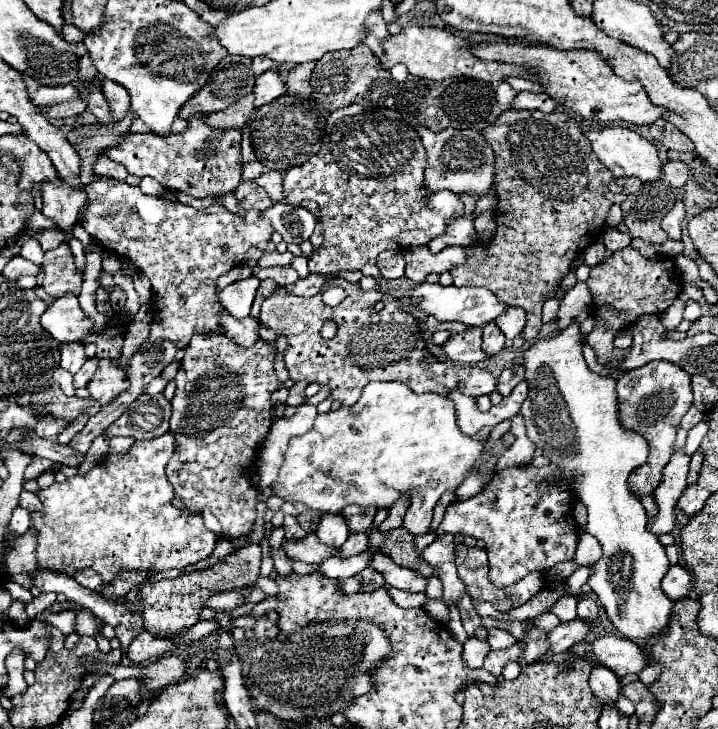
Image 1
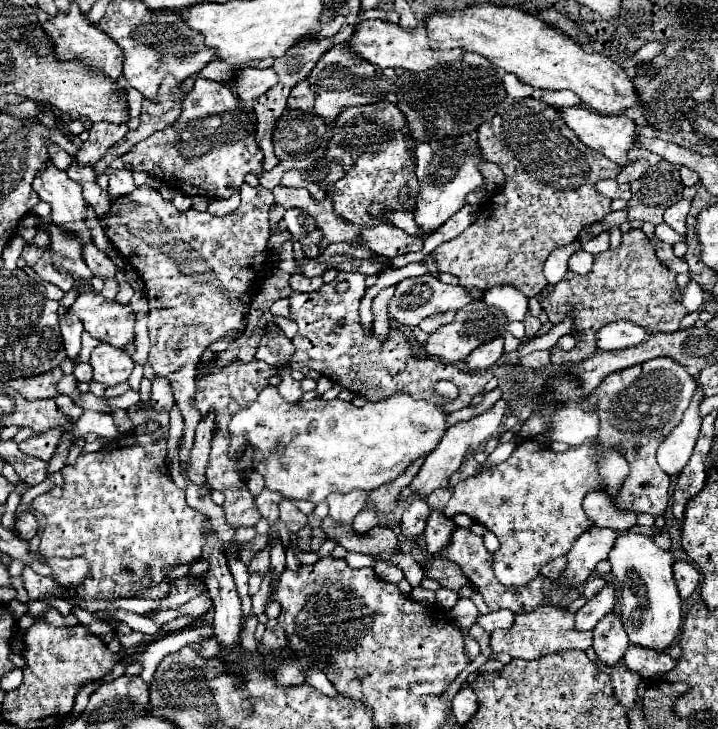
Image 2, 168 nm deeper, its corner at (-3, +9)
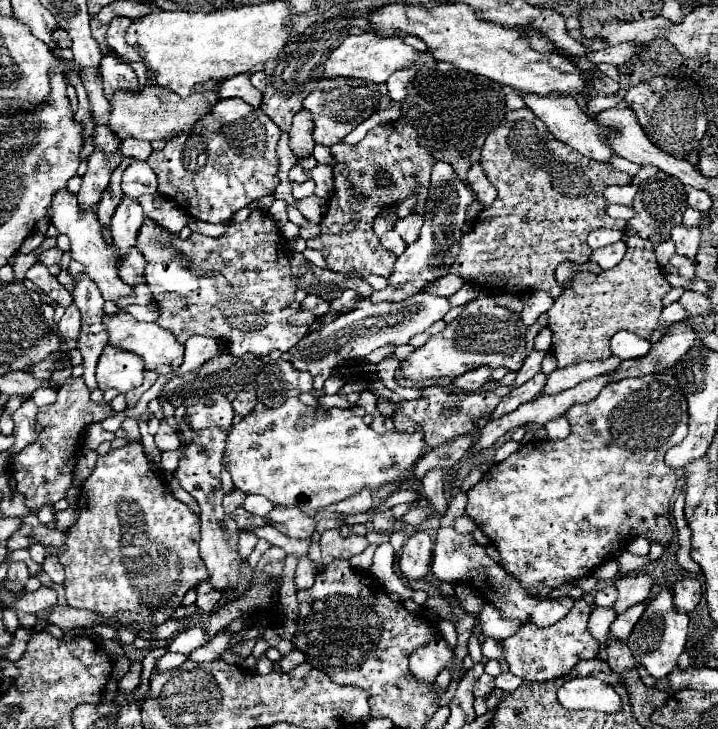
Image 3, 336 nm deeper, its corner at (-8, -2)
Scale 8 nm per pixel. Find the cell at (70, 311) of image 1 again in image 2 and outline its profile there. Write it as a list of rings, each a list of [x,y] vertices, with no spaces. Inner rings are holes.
[[[81,292],[65,316],[77,316],[85,332],[111,346],[125,348],[135,338],[133,310],[113,300],[105,300],[99,292]]]

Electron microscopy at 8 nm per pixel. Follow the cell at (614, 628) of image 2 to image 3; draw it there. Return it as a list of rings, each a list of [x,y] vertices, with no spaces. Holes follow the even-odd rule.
[[[638,603],[638,605],[632,605],[630,609],[626,609],[624,613],[620,613],[620,615],[616,617],[616,621],[612,623],[610,633],[612,633],[616,639],[626,641],[628,635],[630,635],[630,631],[632,631],[632,627],[634,627],[636,621],[640,619],[640,615],[644,613],[644,609],[646,609],[646,603]]]

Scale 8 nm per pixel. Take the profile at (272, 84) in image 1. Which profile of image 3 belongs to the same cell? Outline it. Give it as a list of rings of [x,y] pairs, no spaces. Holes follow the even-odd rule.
[[[242,73],[242,75],[234,75],[234,77],[230,77],[230,79],[224,79],[224,81],[220,83],[220,87],[222,87],[222,91],[218,91],[218,97],[220,97],[220,99],[240,97],[242,101],[246,101],[246,103],[252,105],[252,107],[258,107],[258,105],[260,105],[262,93],[252,87],[248,73]]]

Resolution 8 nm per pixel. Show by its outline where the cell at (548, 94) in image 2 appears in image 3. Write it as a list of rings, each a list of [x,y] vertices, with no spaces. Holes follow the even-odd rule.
[[[598,95],[594,97],[590,103],[588,103],[588,111],[602,111],[602,109],[610,109],[610,107],[616,107],[618,105],[618,97],[614,95]]]

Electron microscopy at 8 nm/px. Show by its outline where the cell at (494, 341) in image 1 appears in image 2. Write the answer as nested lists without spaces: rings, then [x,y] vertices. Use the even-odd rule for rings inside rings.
[[[497,336],[485,344],[481,344],[471,356],[467,356],[467,366],[469,370],[483,370],[491,368],[503,354],[503,336]]]

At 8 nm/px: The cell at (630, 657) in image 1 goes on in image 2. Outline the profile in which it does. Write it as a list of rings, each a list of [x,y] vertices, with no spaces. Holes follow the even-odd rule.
[[[633,644],[627,648],[623,662],[629,670],[639,672],[643,678],[649,678],[651,674],[657,674],[657,672],[659,674],[669,672],[675,666],[675,660],[671,660],[667,652],[657,652],[657,650],[651,650],[645,646],[633,646]]]

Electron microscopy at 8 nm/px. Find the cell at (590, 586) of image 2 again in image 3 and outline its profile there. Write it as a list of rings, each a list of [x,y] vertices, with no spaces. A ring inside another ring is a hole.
[[[610,585],[610,587],[600,589],[600,591],[594,595],[594,603],[600,605],[600,607],[612,607],[614,601],[616,601],[616,597],[618,597],[618,591],[616,591],[614,585]]]

